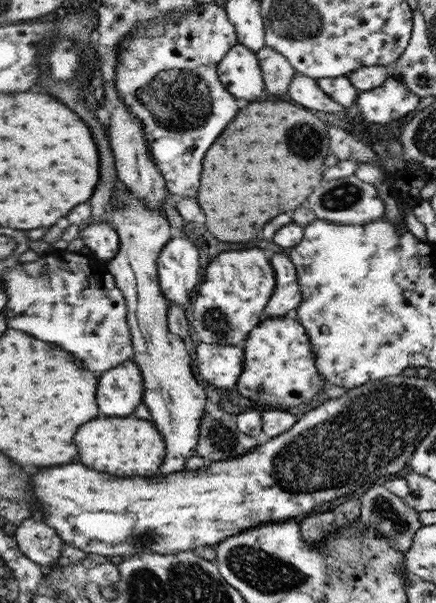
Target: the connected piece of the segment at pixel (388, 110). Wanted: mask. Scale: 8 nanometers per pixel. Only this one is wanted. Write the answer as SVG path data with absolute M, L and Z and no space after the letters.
M396 73L389 75L378 88L359 92L356 106L361 119L385 126L391 121L405 118L419 105L419 99Z

